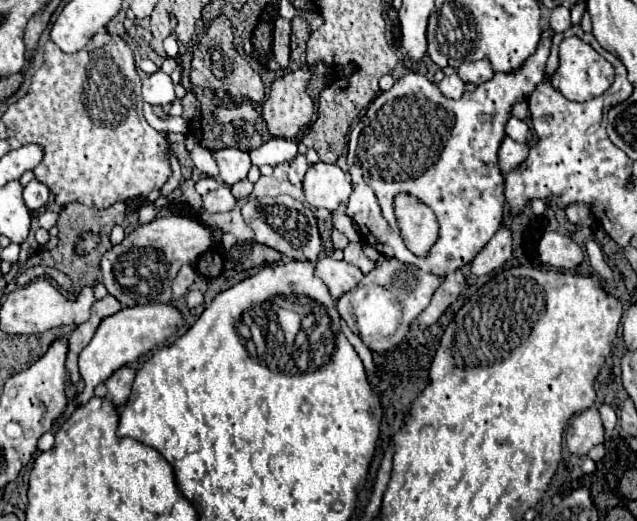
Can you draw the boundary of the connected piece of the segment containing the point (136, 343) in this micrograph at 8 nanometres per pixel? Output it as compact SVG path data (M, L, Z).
M147 303L147 305L137 305L137 307L125 307L119 313L103 319L91 343L79 353L79 375L85 387L81 391L81 397L77 399L77 405L91 399L93 389L99 383L107 381L113 371L137 361L137 357L149 353L155 345L167 341L167 337L175 333L181 327L181 323L183 323L181 313L169 303Z

